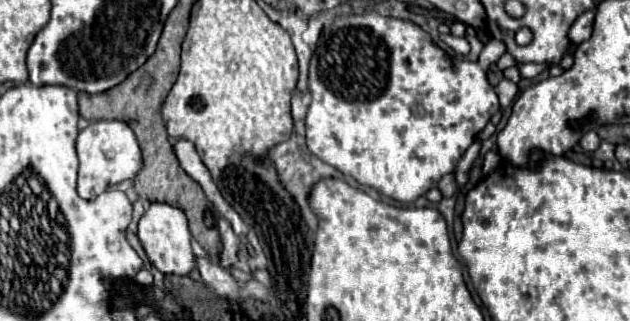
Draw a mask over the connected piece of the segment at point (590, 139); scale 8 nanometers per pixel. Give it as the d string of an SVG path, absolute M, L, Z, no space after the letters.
M594 130L586 132L586 134L582 136L582 140L580 140L580 146L582 146L584 152L594 152L594 150L598 148L598 144L600 144L600 136L598 136Z

